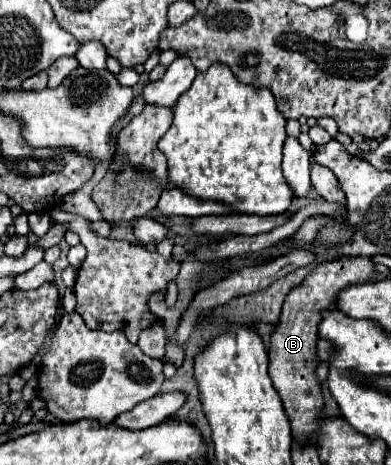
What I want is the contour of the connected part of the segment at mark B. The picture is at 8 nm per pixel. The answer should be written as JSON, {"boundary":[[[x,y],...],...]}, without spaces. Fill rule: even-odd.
{"boundary":[[[338,257],[332,261],[322,261],[308,277],[294,287],[282,307],[280,321],[276,325],[276,331],[270,337],[270,349],[268,349],[268,373],[270,379],[282,397],[286,415],[290,417],[292,433],[294,437],[314,437],[318,431],[318,417],[322,407],[322,393],[320,383],[314,375],[316,369],[316,329],[322,321],[324,311],[330,311],[336,303],[336,297],[342,289],[356,283],[366,283],[374,277],[374,261],[368,257]]]}

